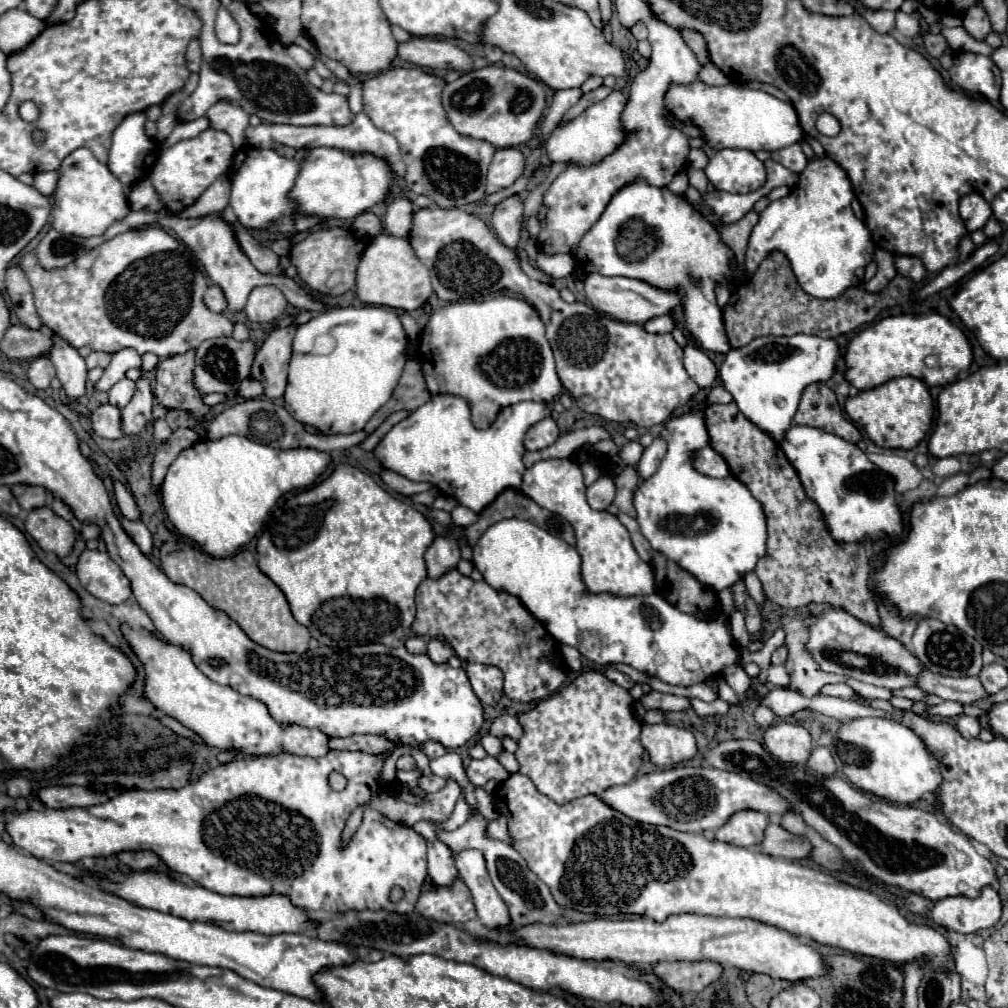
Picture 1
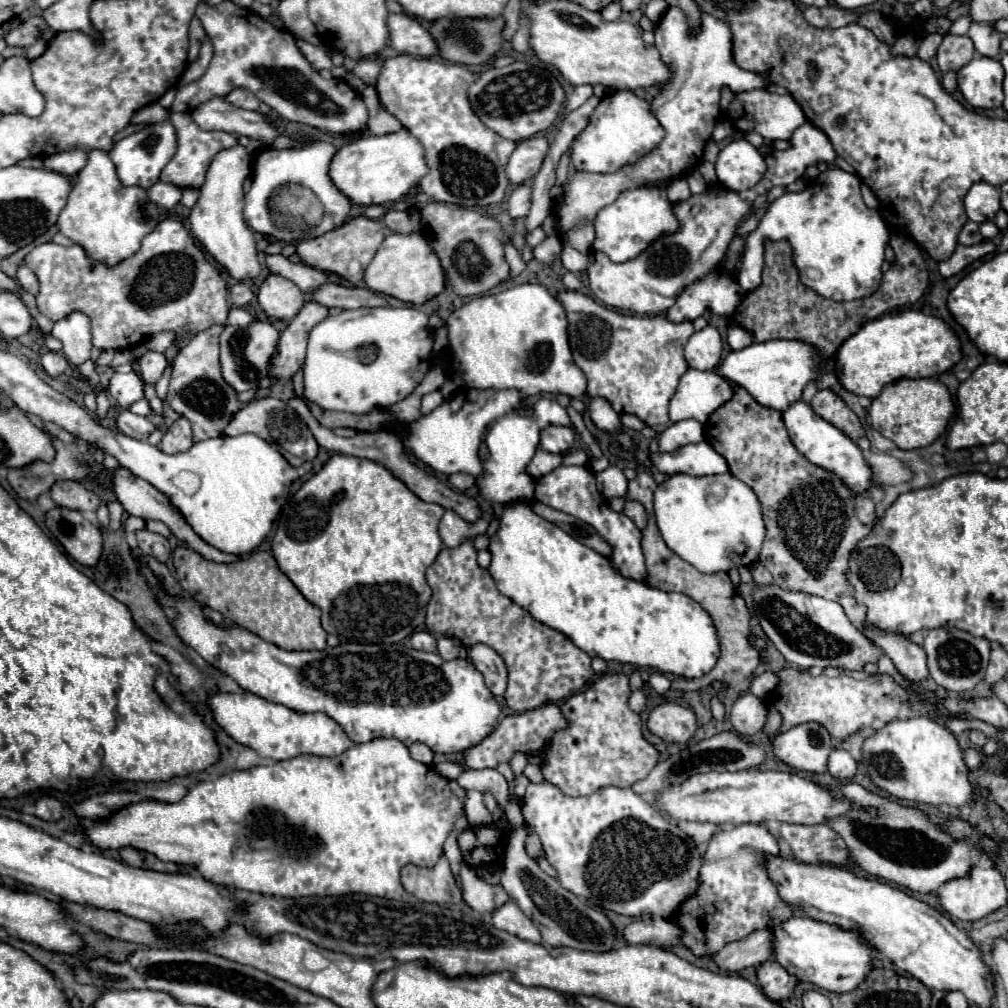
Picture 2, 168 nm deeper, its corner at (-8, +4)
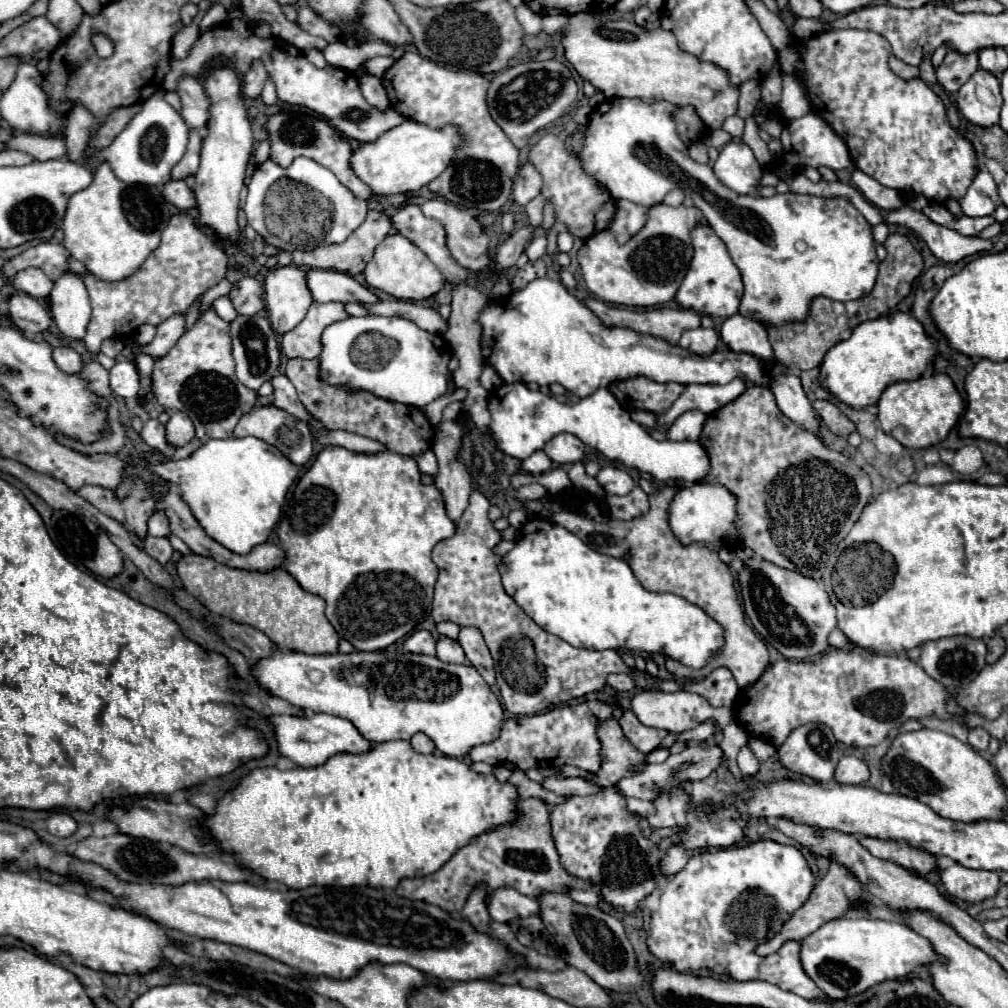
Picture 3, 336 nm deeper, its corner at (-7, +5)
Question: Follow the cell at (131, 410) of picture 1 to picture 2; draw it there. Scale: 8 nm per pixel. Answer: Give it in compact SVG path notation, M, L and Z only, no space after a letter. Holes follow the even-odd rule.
M148 351L146 355L142 355L138 359L138 365L140 365L140 375L142 375L142 381L148 383L148 385L156 385L156 381L162 377L164 369L166 369L166 359L162 353L156 353L156 351Z

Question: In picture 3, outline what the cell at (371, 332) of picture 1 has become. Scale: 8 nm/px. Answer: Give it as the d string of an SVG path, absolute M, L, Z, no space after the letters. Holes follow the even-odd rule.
M365 316L365 318L347 318L341 322L331 324L323 332L323 352L321 352L321 378L327 384L333 386L345 386L349 390L367 390L379 398L409 404L423 408L429 402L437 400L439 396L447 394L449 390L449 360L451 360L451 348L447 348L447 342L443 336L429 334L415 326L411 320L403 318L383 318L383 316Z

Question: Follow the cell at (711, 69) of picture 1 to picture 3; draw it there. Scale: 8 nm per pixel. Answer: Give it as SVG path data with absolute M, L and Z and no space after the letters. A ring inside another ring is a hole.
M573 14L569 26L563 32L563 46L565 46L567 60L579 72L579 76L583 80L589 80L607 98L611 96L613 98L645 98L645 100L667 100L679 108L695 106L695 114L703 120L707 128L721 128L723 120L737 112L739 86L733 86L729 82L729 74L711 62L703 62L697 56L683 52L677 46L673 32L667 32L663 28L649 32L637 26L635 22L627 22L627 20L607 20L603 24L595 14Z

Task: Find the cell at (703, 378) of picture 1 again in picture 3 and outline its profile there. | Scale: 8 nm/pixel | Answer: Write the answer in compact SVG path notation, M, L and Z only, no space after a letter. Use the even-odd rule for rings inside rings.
M693 328L683 332L679 346L695 354L711 354L717 346L717 332L713 328Z

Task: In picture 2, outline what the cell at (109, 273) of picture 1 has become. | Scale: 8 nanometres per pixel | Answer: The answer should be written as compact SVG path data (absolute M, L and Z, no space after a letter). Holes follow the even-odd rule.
M174 217L160 221L160 225L142 239L138 253L112 267L92 259L80 245L62 247L56 243L34 247L26 255L24 265L28 265L40 281L40 293L36 295L38 311L52 321L60 321L74 311L84 313L92 321L92 343L98 349L132 349L134 345L146 341L146 337L162 331L172 331L176 339L184 339L212 325L226 325L230 311L226 281L208 255L188 235L184 225Z

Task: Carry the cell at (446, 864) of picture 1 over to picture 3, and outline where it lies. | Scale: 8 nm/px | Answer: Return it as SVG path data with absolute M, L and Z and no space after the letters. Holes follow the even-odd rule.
M499 888L491 894L491 902L487 910L493 920L511 924L515 920L539 914L539 900L523 896L513 888Z

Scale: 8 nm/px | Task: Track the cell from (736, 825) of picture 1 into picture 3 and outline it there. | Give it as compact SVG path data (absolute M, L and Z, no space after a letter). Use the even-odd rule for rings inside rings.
M771 840L694 855L687 866L669 880L661 894L659 908L651 914L647 948L657 960L677 972L709 968L733 980L761 978L807 1000L819 998L823 990L805 974L799 960L801 944L797 940L789 940L779 952L765 958L755 954L751 940L739 942L743 938L761 940L763 936L769 940L779 934L779 928L791 918L791 912L807 902L813 886L815 876L803 854L793 846ZM711 864L715 864L715 868L711 868Z

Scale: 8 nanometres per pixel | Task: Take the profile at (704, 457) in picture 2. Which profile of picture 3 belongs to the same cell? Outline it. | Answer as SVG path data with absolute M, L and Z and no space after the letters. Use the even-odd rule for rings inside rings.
M503 384L489 394L489 410L493 416L491 434L497 448L507 456L525 460L533 452L543 450L547 440L557 434L569 432L583 444L597 448L609 460L623 462L629 468L639 468L645 474L665 480L689 480L695 482L709 472L709 456L699 442L673 442L653 440L647 430L631 420L629 412L621 408L609 388L599 388L595 394L581 398L573 404L561 404L553 396L539 390L529 390L525 384Z

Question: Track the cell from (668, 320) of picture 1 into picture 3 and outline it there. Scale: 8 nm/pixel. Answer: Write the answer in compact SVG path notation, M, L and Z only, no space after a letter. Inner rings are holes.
M695 226L691 230L691 244L693 244L691 266L679 286L675 300L689 310L695 310L699 314L705 312L707 316L727 318L737 314L743 296L743 282L739 276L739 268L733 264L727 252L727 246L723 244L723 240L719 240L719 236L715 236L715 230L711 226Z

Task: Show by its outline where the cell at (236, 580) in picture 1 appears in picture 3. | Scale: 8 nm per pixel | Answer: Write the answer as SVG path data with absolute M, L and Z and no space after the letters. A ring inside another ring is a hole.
M189 554L179 560L177 574L185 590L209 612L265 632L283 650L335 654L339 648L339 634L325 618L325 600L303 590L299 582L281 568L271 572L247 572L229 568L207 556Z

